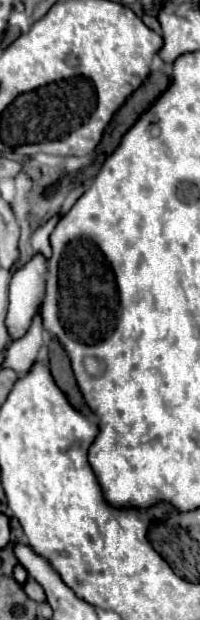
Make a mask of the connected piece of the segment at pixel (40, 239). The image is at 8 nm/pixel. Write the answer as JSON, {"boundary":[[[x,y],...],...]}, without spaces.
{"boundary":[[[60,214],[52,216],[44,226],[40,226],[34,232],[34,236],[32,236],[32,254],[44,254],[46,258],[50,258],[50,252],[52,252],[52,248],[50,248],[50,234],[52,234],[52,230],[58,224],[60,218],[62,218]]]}

